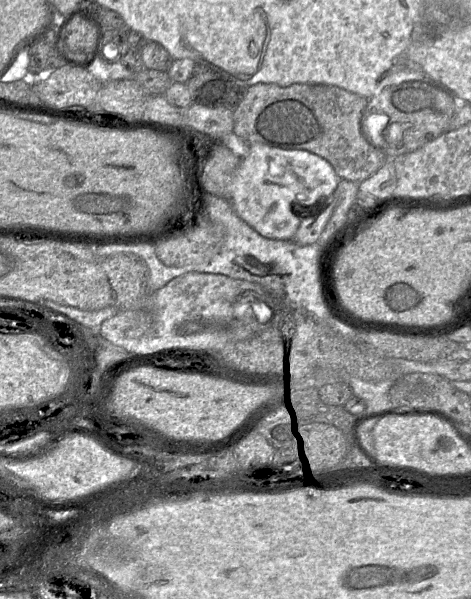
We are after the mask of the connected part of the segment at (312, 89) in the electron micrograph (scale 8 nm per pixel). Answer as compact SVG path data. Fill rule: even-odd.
M259 83L246 88L243 100L233 110L233 133L249 145L262 143L287 150L307 150L327 160L340 179L360 183L389 160L386 153L372 145L362 131L362 118L368 103L368 98L334 85L296 83L281 87L273 83Z

